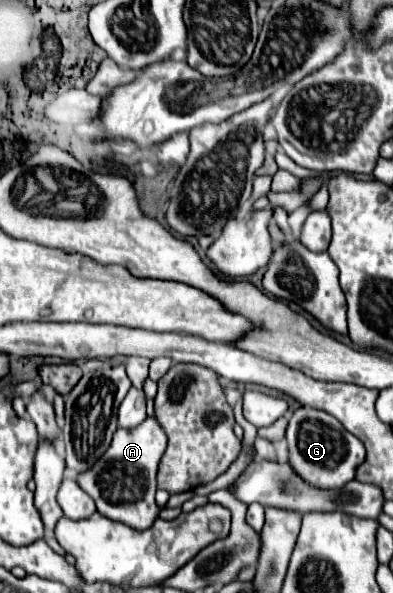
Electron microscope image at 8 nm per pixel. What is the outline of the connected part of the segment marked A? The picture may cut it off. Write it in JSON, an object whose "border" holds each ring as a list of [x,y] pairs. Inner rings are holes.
{"border":[[[146,417],[146,421],[134,429],[118,429],[114,433],[112,445],[110,449],[96,461],[96,465],[92,469],[88,469],[86,473],[78,475],[78,485],[94,499],[98,511],[114,521],[122,521],[124,525],[132,527],[132,529],[148,529],[152,525],[152,521],[156,521],[158,513],[162,511],[162,507],[156,505],[156,471],[158,471],[158,463],[162,459],[162,453],[166,451],[166,433],[160,429],[156,417]]]}

